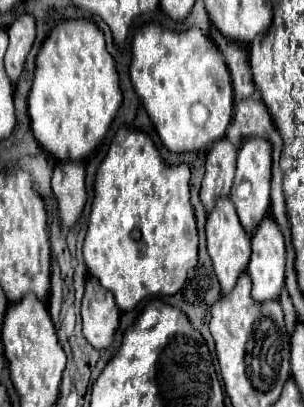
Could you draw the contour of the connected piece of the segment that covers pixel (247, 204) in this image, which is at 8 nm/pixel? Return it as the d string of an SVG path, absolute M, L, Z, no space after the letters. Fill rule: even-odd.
M246 138L240 152L238 152L238 164L236 164L236 182L232 188L232 202L238 210L238 218L242 226L252 234L258 226L258 222L268 214L270 208L270 178L272 178L272 144L264 138ZM246 184L244 190L238 192L238 186Z

